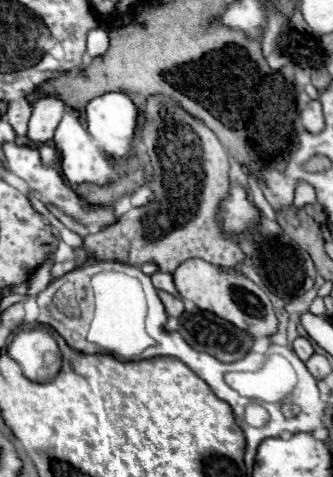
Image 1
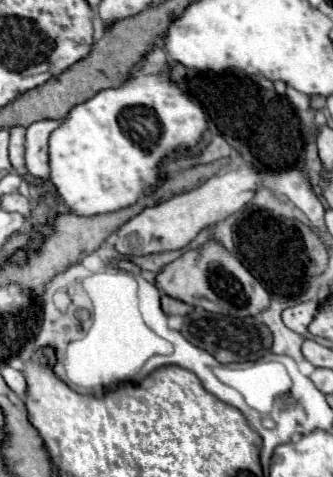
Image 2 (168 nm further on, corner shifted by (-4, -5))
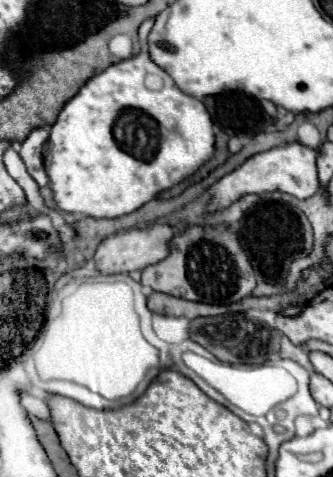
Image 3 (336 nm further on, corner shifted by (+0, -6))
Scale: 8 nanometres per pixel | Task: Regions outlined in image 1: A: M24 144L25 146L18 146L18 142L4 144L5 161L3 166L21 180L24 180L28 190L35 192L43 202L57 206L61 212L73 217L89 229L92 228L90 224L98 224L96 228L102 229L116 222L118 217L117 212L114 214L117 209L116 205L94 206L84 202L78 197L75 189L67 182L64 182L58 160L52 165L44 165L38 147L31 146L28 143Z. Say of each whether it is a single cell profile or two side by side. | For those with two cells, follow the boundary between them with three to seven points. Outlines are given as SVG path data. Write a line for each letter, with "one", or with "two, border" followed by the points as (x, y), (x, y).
A: one

